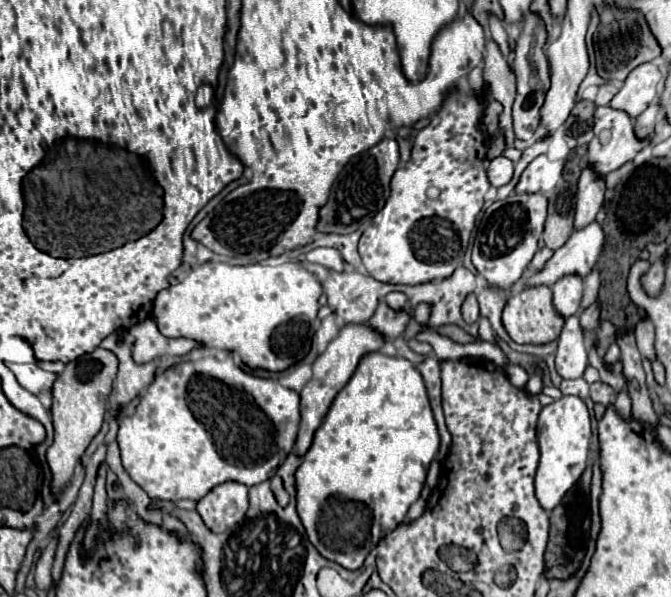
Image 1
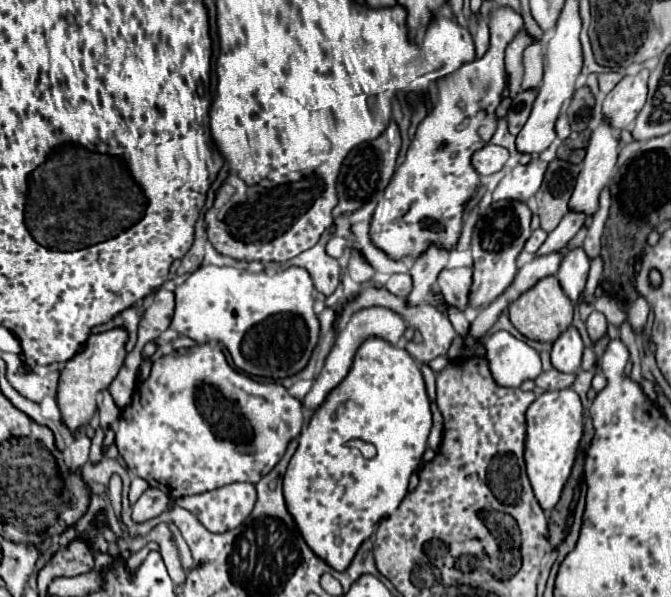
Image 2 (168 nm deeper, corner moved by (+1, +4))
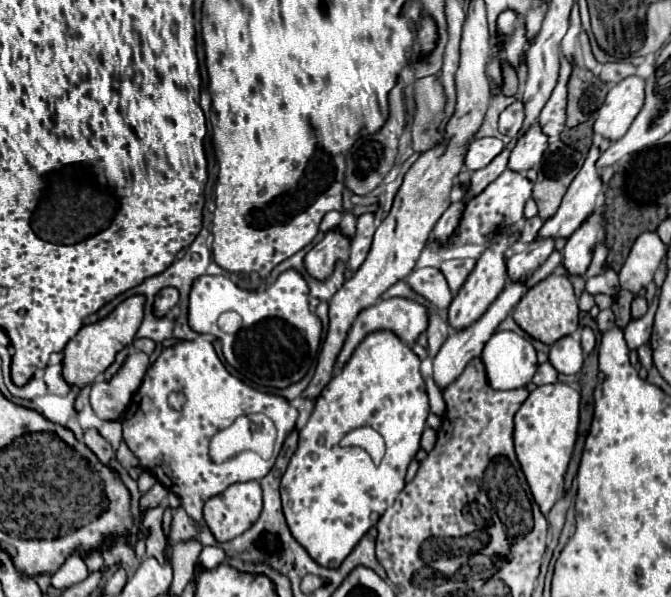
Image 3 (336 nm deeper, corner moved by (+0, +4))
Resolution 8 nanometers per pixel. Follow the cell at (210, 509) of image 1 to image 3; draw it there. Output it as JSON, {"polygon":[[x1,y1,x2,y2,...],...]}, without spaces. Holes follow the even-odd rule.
{"polygon":[[257,480,231,484,223,494,209,498,203,508,205,524,217,542,229,542,251,528,263,508]]}

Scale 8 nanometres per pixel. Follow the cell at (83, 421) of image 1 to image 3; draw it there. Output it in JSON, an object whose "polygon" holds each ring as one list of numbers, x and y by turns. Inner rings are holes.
{"polygon":[[135,294,125,298,111,314,107,314,103,320,97,320,95,324,87,324,79,330,79,334,75,334,75,338,71,338,71,342,67,342,65,350,63,350,63,376,69,384,75,386,85,386,85,384,93,384,97,380,97,376,101,372,105,372,109,368,109,364,115,360,115,354,133,342,135,332,143,320,143,306,145,306,145,296]]}

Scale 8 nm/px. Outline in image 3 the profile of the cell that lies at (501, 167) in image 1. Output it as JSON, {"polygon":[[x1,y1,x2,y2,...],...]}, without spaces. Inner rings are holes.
{"polygon":[[473,138,467,146,467,154,465,154,465,166,469,170,479,170,483,166,487,166,501,150,503,150,503,142,497,138]]}

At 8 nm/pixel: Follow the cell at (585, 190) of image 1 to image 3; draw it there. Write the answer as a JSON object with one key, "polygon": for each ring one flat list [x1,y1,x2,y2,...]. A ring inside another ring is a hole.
{"polygon":[[539,238,527,246,525,252,513,254,507,260,507,278,513,282,525,282,555,250,553,238]]}

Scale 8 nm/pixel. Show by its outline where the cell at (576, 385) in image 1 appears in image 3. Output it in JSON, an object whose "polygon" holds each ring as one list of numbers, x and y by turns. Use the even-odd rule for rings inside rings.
{"polygon":[[549,362,539,364,539,368,537,368,535,376,533,376,533,382,537,386,541,386,541,384,553,384,553,382,557,382,557,370]]}

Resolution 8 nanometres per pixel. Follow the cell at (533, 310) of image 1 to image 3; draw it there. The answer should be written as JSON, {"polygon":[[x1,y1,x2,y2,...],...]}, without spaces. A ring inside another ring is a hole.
{"polygon":[[549,274,545,280,527,290,527,294,519,300,513,312,515,322,535,340,543,344,553,344,563,336,573,334,579,328,579,308,577,298,573,294,573,286,567,274]]}

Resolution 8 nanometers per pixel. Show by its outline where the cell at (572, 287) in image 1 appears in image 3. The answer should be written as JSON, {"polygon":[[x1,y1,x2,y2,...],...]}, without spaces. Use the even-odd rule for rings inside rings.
{"polygon":[[599,206,569,238,563,248,563,264,569,274,585,274,591,264,593,248,597,244,597,232,603,220,605,206]]}

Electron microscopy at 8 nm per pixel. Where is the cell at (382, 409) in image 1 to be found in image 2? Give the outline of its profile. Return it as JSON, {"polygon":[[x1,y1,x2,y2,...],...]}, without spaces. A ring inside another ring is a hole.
{"polygon":[[368,338,356,352,348,376,328,394,324,404,312,414,308,428,300,434,300,450,292,456,286,470,284,498,288,512,306,538,306,544,334,570,346,570,360,544,372,536,378,522,390,516,408,494,408,480,418,468,432,428,430,400,418,364,410,354,382,338],[362,440,376,446,374,458,352,456,346,442]]}

